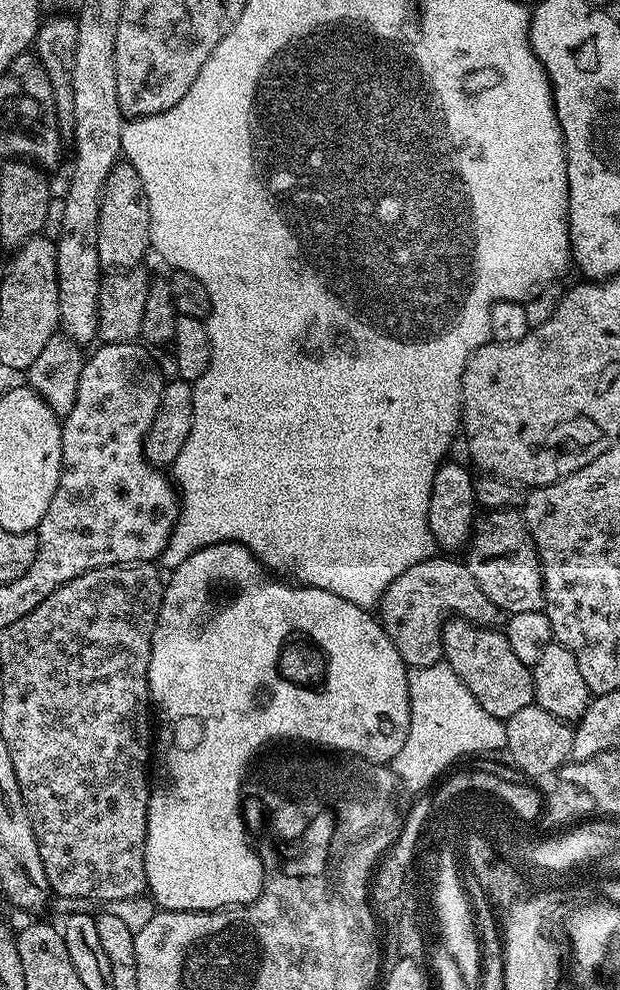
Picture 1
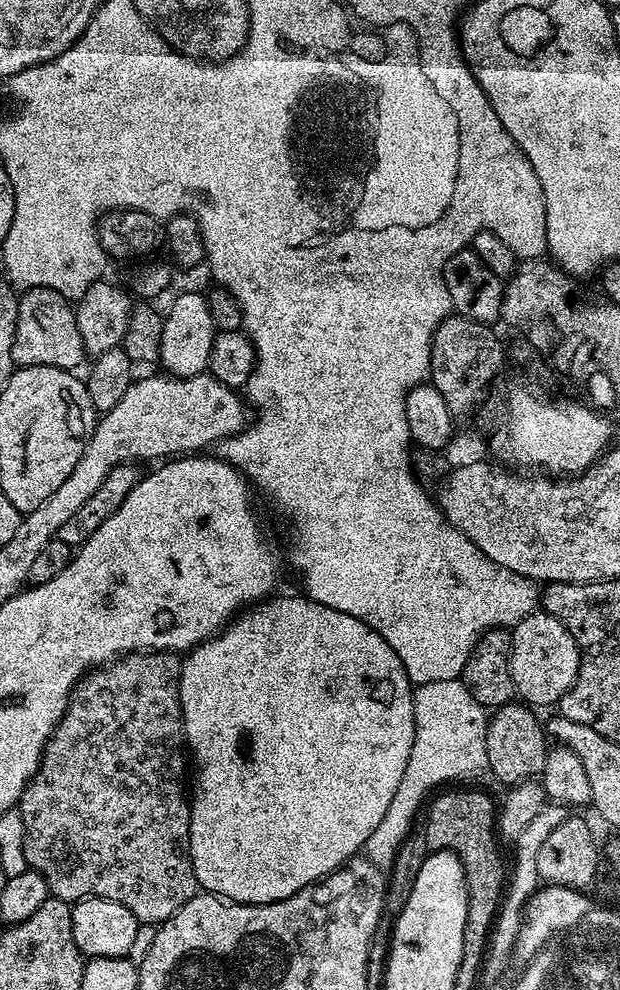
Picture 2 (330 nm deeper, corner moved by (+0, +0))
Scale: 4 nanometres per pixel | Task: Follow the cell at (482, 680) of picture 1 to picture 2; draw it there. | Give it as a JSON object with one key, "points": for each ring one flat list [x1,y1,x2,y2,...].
{"points":[[523,702,504,704,488,717,486,730,487,771,493,772,504,786,520,784,523,780,539,777,546,766,550,747,549,737,542,727,542,720,535,716,533,709]]}

